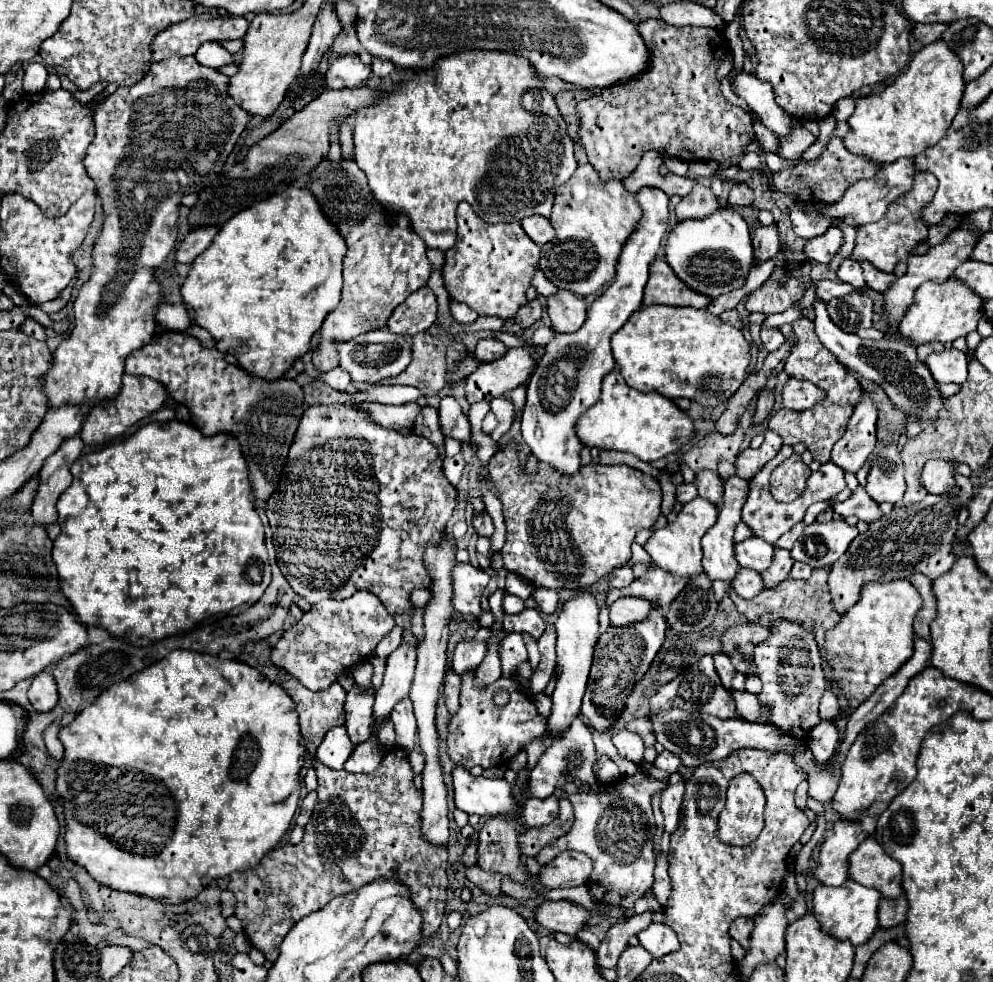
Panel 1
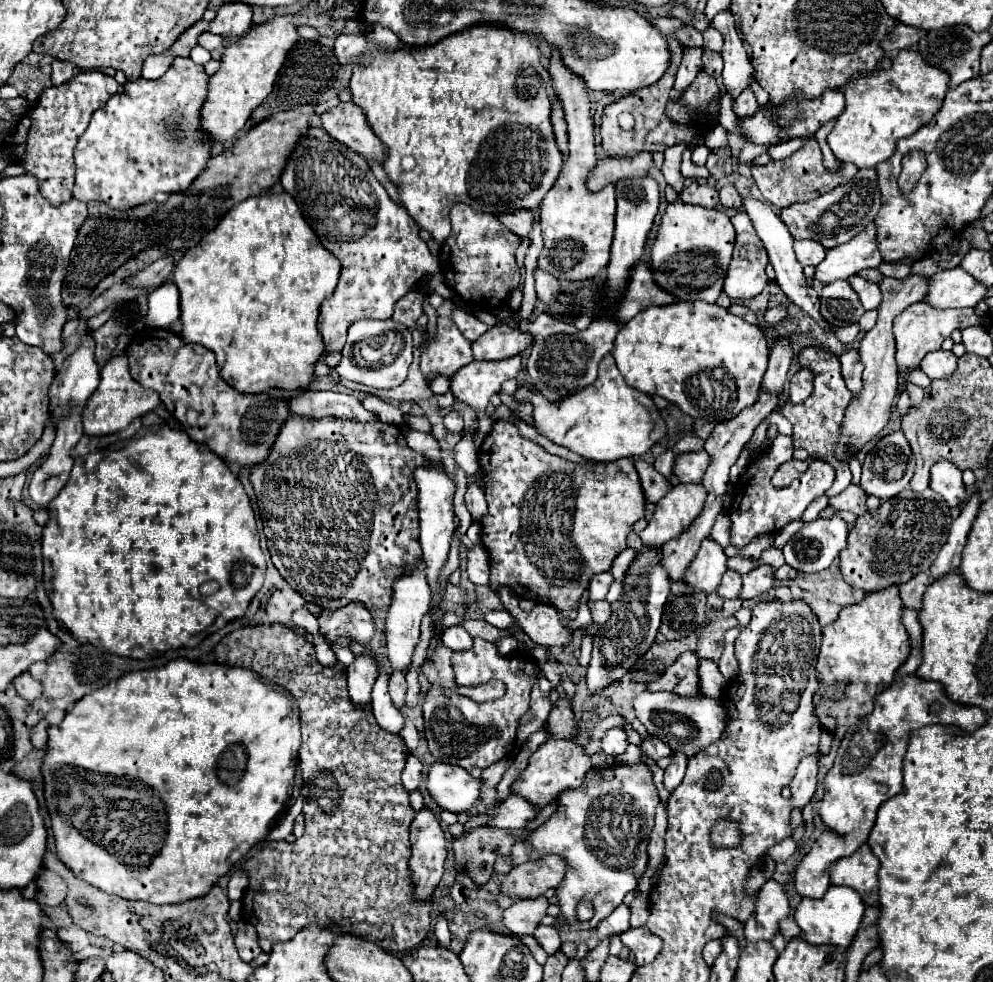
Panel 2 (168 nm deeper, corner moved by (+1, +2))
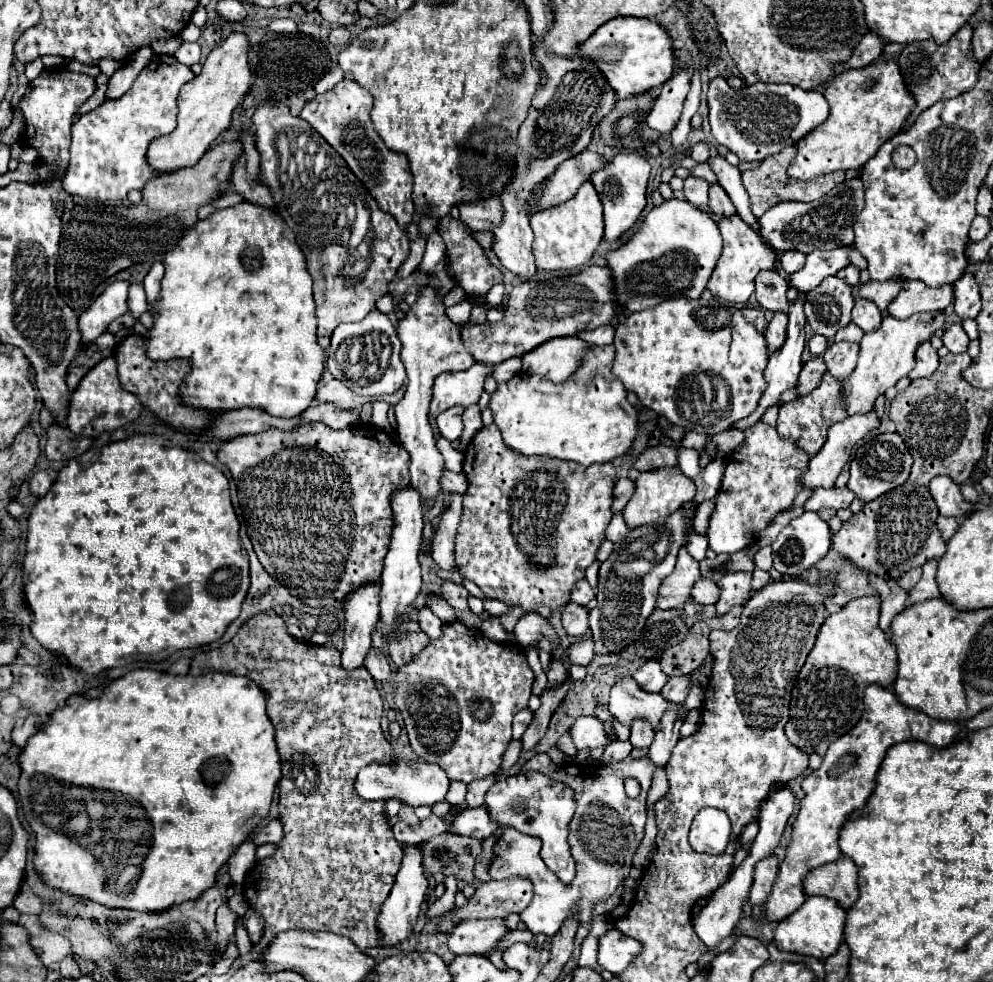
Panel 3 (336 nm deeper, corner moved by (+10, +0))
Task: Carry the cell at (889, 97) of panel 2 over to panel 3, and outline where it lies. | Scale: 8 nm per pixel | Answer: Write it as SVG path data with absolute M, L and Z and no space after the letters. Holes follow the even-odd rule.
M877 60L867 68L845 70L835 80L829 80L825 84L823 96L829 102L829 118L799 140L799 152L789 168L791 178L811 180L835 170L861 170L863 164L875 156L885 140L901 132L909 112L913 112L913 96L909 96L909 88L905 88L905 80L901 80L901 70L895 60Z

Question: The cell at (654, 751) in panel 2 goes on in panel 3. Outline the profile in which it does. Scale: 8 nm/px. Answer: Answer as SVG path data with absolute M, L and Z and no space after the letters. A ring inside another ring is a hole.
M635 720L635 724L631 726L631 738L629 742L635 748L649 748L653 742L653 728L649 726L649 722L643 720Z

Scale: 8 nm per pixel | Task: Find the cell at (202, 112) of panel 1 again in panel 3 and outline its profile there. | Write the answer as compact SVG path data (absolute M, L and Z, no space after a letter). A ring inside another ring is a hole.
M159 56L141 72L141 76L133 82L127 94L123 94L117 100L105 100L99 108L83 114L71 128L73 142L71 142L71 162L63 178L65 192L69 192L71 196L85 198L85 200L119 202L127 198L129 190L143 190L149 178L159 176L159 172L153 170L147 162L147 148L155 138L165 136L169 134L169 130L175 128L177 94L189 80L193 80L193 76L195 76L193 70L185 64L179 64L173 56Z

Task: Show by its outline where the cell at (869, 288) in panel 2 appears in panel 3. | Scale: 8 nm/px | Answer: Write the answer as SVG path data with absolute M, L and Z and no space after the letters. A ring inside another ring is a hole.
M857 296L855 298L855 306L853 306L853 322L863 330L863 332L871 332L875 328L879 328L883 320L883 314L879 312L877 304L873 300L867 300L867 298L861 298Z

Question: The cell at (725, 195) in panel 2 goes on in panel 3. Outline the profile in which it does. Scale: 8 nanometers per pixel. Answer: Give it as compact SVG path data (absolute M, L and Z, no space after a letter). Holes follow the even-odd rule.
M713 184L709 188L709 208L713 214L721 214L721 216L731 216L735 214L735 206L733 202L729 200L727 192L719 186L719 184Z

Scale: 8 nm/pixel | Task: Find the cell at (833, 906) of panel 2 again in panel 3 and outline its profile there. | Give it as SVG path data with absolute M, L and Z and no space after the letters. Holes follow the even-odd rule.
M809 896L801 908L779 922L779 926L775 928L775 942L785 952L799 952L803 956L825 960L835 954L839 944L843 942L845 918L847 910L843 910L839 904L833 904L833 900L825 900L823 896Z

